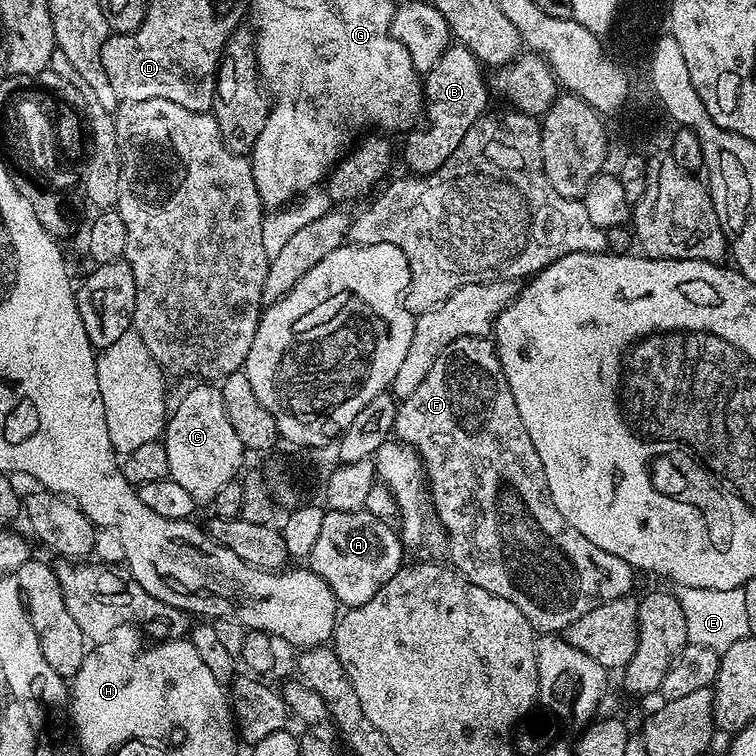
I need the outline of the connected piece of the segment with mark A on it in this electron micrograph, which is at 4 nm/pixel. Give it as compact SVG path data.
M365 510L325 511L318 542L314 542L314 550L306 560L311 571L317 572L329 584L345 609L370 602L370 598L374 598L374 594L378 594L378 590L382 590L382 586L386 586L386 582L390 582L390 578L394 578L394 574L404 567L406 545L399 531L390 525L388 520L375 517Z

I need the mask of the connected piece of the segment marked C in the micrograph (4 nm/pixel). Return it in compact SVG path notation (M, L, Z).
M200 382L197 385L197 388L190 389L177 404L174 404L166 420L162 441L169 463L170 479L178 482L178 486L184 487L190 493L190 498L194 498L197 506L208 506L218 494L218 490L226 486L226 482L235 480L241 475L245 467L243 464L246 449L242 446L238 434L234 434L234 426L230 426L230 418L226 418L226 406L222 402L219 387L208 382Z

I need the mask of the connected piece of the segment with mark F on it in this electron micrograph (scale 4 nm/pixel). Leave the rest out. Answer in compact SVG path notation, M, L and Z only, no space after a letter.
M463 336L430 366L422 386L414 394L403 397L396 409L394 436L401 444L409 444L420 455L424 465L426 496L448 535L451 567L461 572L474 586L514 602L540 634L560 634L582 614L590 614L594 606L614 602L633 590L634 570L622 558L606 554L594 546L590 538L582 538L554 506L542 470L542 458L526 434L522 414L514 406L514 394L506 382L506 374L496 353L495 343L482 336Z

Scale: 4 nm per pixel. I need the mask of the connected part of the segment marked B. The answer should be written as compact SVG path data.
M453 43L434 62L434 66L423 77L424 111L422 123L413 127L403 137L404 140L404 164L409 173L417 176L428 176L434 170L438 170L458 150L462 138L466 138L466 130L474 126L481 116L485 115L488 104L488 92L490 96L490 84L484 80L485 69L480 60L469 48Z

